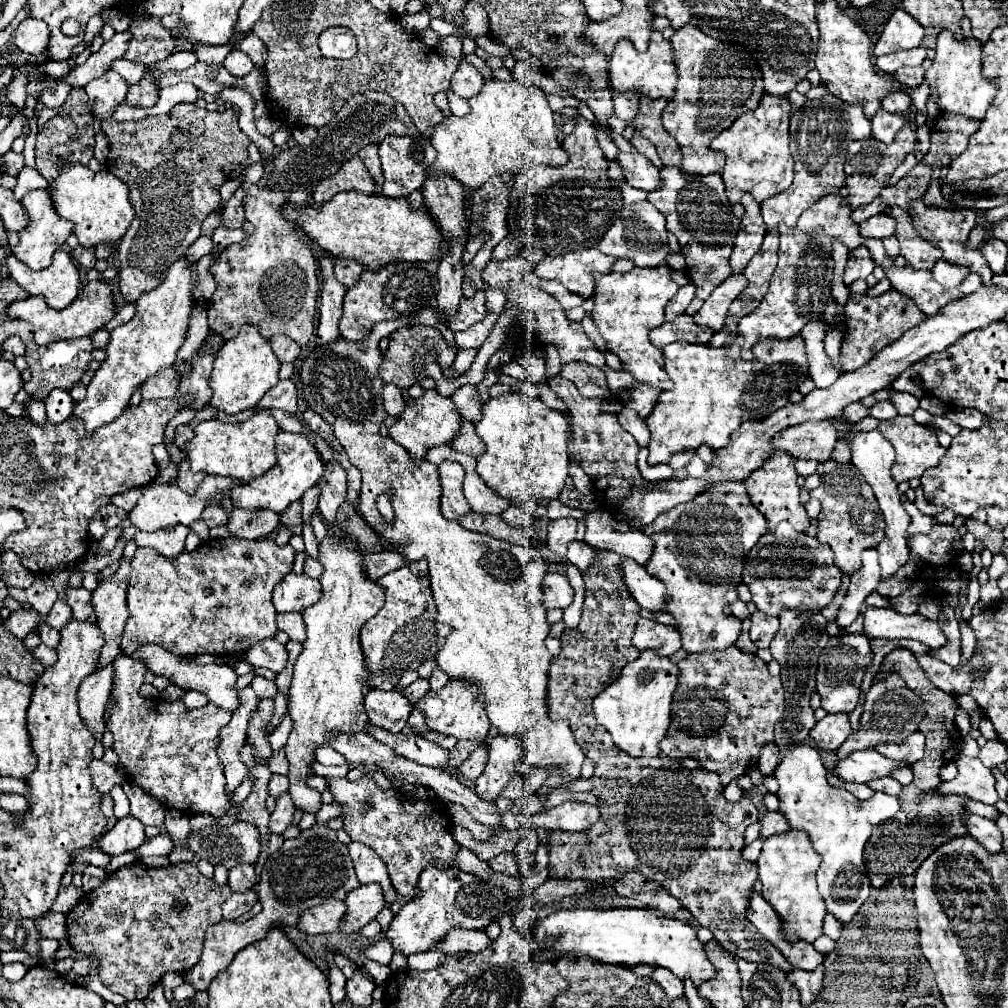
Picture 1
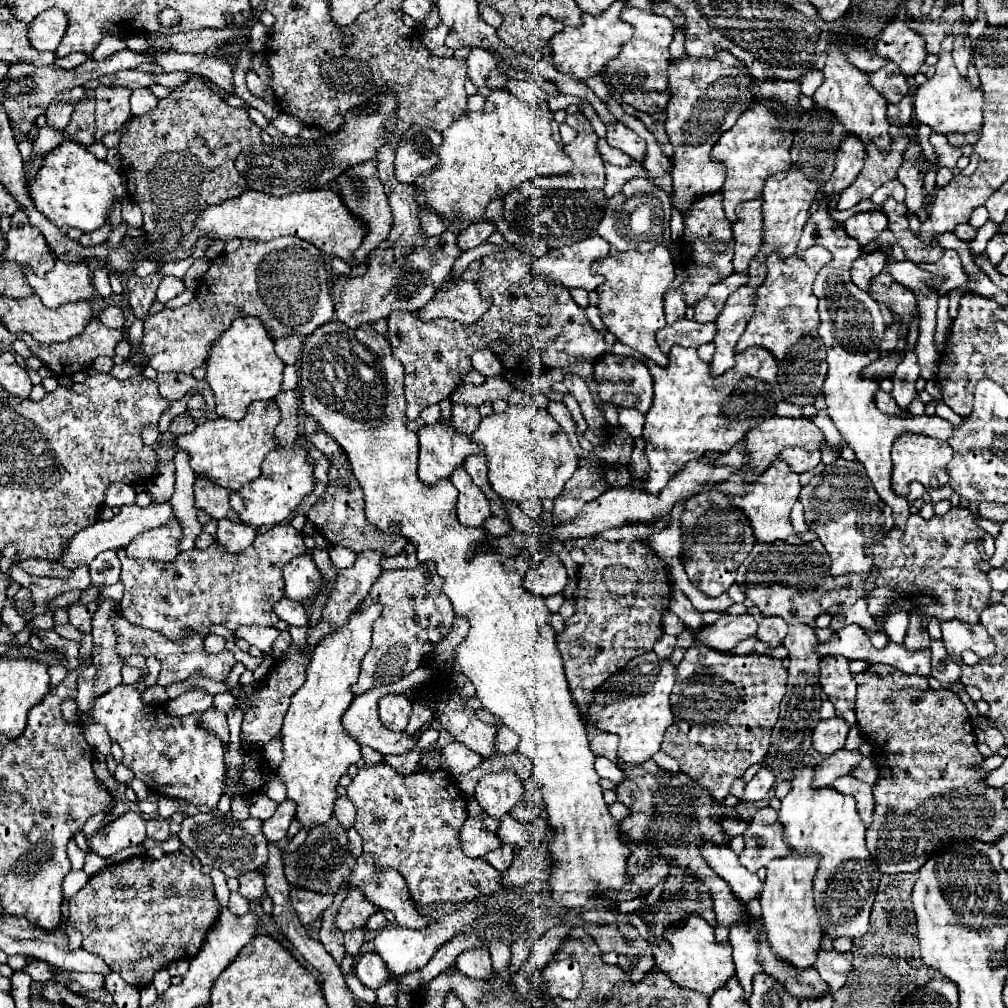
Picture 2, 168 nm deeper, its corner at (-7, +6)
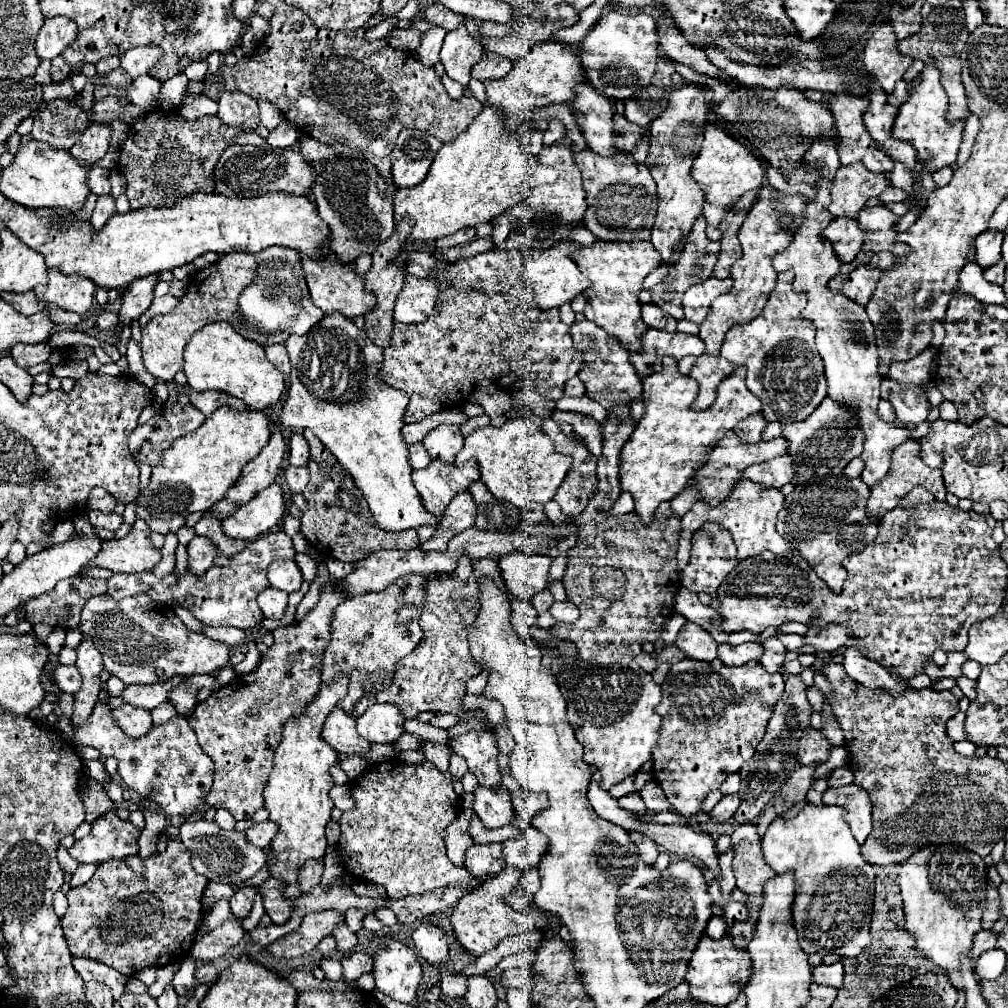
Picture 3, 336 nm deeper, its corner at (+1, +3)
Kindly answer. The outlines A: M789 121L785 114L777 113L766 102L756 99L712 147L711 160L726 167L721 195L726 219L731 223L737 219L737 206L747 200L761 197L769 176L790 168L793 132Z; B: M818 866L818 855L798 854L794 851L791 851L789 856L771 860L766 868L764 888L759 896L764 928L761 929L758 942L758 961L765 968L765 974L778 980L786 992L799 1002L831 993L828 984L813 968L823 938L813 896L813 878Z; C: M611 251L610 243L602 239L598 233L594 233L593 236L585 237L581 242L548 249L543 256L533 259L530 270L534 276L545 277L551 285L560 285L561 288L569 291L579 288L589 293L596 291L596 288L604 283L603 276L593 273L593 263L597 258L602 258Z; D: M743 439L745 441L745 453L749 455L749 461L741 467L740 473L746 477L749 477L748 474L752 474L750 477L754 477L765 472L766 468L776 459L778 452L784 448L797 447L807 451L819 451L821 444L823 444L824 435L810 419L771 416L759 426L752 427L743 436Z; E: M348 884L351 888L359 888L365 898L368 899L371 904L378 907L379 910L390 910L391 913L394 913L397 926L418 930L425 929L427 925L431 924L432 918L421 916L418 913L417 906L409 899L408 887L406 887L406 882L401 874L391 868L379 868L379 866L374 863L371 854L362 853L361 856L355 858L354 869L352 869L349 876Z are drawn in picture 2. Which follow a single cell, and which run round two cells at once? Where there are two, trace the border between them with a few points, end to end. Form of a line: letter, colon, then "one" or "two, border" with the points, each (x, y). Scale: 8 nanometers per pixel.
A: one
B: two, border (764, 928), (765, 939), (771, 951), (778, 958), (799, 969), (812, 968)
C: one
D: one
E: one

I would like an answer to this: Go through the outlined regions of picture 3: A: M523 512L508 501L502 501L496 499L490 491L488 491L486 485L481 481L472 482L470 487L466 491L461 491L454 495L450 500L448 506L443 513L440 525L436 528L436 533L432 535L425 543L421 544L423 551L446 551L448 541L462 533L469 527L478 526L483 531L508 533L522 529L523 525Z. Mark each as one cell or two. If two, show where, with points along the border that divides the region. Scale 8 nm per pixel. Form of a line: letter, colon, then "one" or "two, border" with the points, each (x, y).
A: two, border (466, 490), (471, 494), (476, 508), (475, 525)

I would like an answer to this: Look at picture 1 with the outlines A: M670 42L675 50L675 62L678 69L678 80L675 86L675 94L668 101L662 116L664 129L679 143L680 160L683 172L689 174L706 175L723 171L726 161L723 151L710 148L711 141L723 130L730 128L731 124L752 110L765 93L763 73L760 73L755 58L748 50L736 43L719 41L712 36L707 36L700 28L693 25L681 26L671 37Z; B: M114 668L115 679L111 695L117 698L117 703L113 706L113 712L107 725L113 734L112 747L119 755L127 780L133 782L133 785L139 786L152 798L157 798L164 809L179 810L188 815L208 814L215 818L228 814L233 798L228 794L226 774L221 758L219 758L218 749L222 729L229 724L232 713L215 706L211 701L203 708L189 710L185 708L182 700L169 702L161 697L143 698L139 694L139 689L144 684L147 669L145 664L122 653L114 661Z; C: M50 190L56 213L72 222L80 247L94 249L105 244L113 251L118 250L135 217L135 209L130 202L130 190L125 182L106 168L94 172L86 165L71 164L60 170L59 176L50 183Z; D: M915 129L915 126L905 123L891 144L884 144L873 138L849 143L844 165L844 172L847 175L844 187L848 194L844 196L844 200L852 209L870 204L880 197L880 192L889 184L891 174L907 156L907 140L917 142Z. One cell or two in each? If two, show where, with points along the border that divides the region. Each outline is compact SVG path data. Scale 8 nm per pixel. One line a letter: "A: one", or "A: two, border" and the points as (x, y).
A: one
B: one
C: one
D: one

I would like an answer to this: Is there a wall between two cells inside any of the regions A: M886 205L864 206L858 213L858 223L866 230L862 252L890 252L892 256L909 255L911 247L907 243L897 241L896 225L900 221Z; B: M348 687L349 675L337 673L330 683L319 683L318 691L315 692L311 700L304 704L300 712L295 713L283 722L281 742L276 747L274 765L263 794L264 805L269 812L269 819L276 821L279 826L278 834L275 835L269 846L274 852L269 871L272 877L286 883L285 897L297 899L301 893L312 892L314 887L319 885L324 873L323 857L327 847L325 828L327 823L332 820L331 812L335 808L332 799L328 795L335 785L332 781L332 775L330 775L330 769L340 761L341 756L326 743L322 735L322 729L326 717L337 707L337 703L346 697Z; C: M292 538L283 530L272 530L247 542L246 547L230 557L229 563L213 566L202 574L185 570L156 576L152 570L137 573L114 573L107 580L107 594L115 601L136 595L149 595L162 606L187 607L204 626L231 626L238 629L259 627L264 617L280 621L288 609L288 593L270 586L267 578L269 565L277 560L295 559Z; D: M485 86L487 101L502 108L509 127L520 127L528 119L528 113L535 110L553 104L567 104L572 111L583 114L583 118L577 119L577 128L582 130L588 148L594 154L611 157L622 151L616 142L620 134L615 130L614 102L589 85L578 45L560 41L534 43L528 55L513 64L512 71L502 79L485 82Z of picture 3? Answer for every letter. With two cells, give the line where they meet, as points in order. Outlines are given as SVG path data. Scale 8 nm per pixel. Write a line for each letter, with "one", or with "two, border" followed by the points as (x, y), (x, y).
A: one
B: two, border (322, 860), (309, 859), (298, 870), (296, 879), (301, 892)
C: two, border (269, 586), (256, 598), (257, 605), (264, 616)
D: two, border (587, 83), (581, 85), (576, 90), (570, 104)

